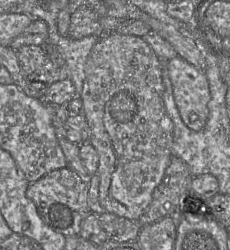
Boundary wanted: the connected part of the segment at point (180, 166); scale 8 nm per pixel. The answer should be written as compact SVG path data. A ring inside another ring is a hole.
M172 156L161 183L154 190L150 205L137 221L138 225L143 227L165 217L177 217L183 211L199 214L200 212L196 212L199 208L192 207L191 202L189 202L192 179L193 176L186 163L179 157Z

